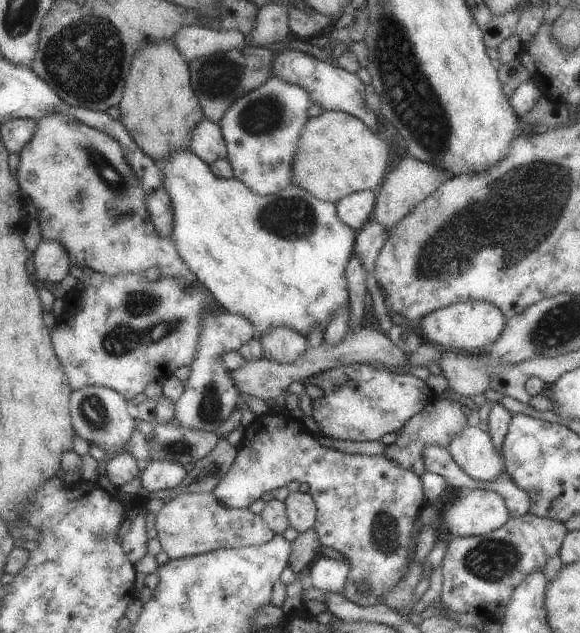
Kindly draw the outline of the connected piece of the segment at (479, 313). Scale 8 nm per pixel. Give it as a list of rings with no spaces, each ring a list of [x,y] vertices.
[[[455,302],[439,310],[433,310],[419,319],[419,327],[414,330],[417,337],[433,342],[442,348],[455,352],[478,352],[489,346],[505,328],[505,318],[501,310],[485,302]]]

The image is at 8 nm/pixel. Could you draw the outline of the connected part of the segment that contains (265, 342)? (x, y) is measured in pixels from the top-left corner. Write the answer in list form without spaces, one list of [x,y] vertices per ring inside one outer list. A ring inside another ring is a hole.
[[[271,326],[256,339],[261,346],[262,358],[280,364],[293,362],[308,346],[303,334],[289,330],[287,326]]]

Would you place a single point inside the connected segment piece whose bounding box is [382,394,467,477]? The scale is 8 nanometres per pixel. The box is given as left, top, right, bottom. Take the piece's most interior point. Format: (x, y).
(440, 421)

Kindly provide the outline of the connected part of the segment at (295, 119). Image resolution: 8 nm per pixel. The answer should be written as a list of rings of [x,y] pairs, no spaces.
[[[275,77],[233,102],[218,122],[233,177],[258,195],[273,194],[289,184],[295,142],[309,118],[305,114],[309,105],[305,90]]]

